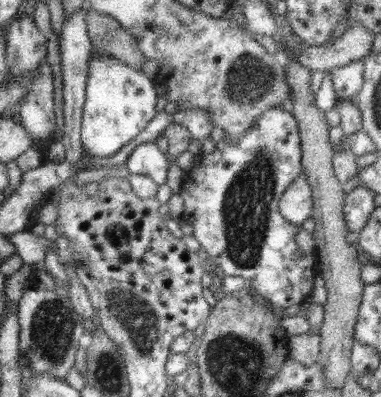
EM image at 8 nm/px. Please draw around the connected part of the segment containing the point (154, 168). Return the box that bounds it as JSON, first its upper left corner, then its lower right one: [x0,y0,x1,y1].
[125,142,170,185]

